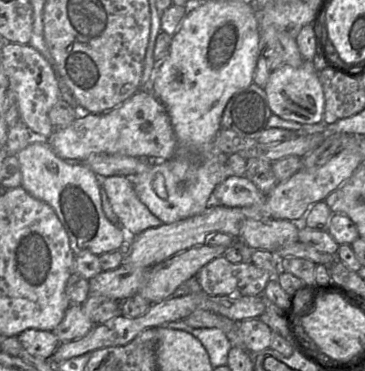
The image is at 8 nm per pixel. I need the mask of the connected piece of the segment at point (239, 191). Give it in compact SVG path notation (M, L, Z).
M227 176L212 193L212 203L227 207L256 206L263 204L265 200L266 195L245 176Z

